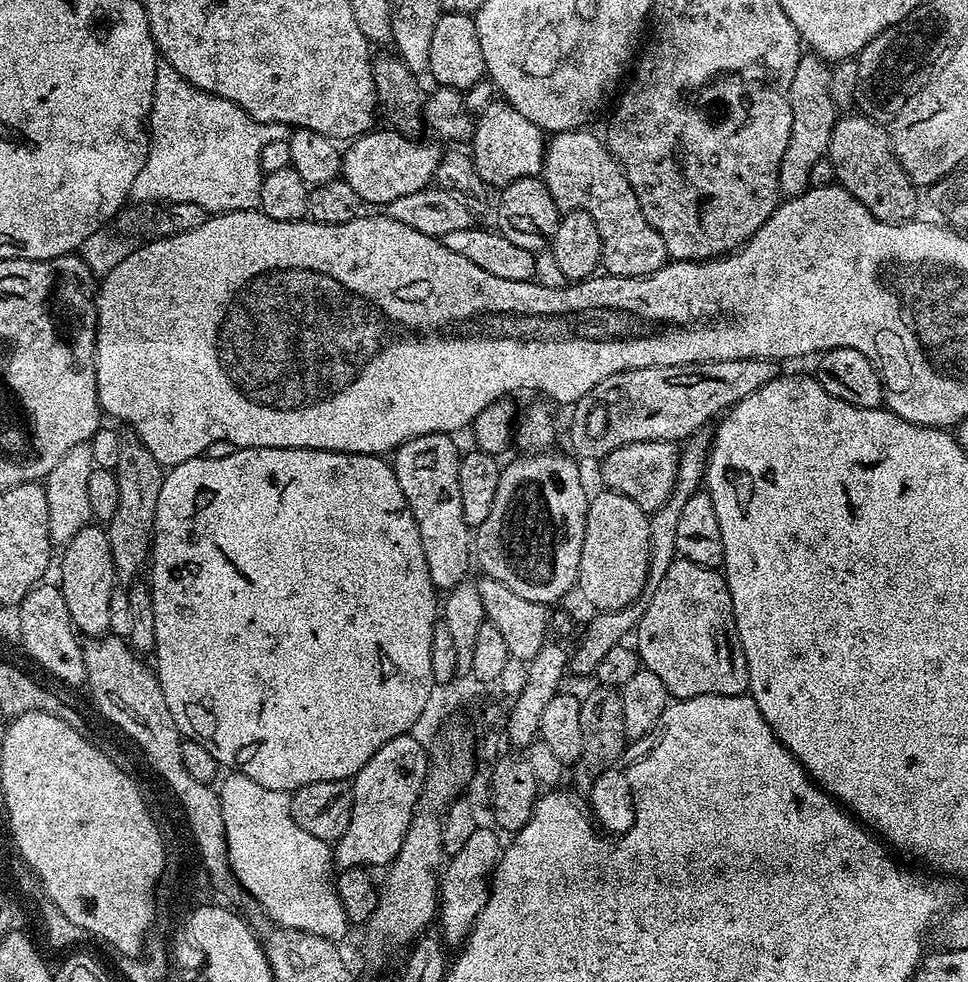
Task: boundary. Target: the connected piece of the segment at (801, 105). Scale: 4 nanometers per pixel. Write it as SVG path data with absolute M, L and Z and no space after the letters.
M815 54L801 55L798 70L794 70L794 82L790 82L790 142L778 170L778 192L781 197L801 196L810 187L810 170L814 162L825 159L838 119L834 98L830 98L829 61Z

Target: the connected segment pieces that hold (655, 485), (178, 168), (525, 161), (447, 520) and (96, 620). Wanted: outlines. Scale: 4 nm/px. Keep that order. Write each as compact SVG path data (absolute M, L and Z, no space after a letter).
M651 440L623 444L599 461L600 480L609 492L617 492L646 513L658 511L676 491L681 449L671 440Z
M166 62L157 63L154 98L148 115L148 157L142 170L138 170L138 178L134 178L131 199L159 202L164 206L186 202L202 206L208 214L250 212L259 209L260 187L266 175L260 168L262 146L267 146L269 142L287 140L289 135L289 125L258 122L234 102L218 98L186 82L186 78L182 78L182 74L174 70L174 66Z
M497 98L493 100L486 110L482 110L475 117L474 127L472 130L472 139L470 141L470 155L478 174L481 176L481 182L488 188L499 190L510 182L516 182L518 178L527 176L539 177L544 170L544 149L546 147L546 133L543 128L538 127L530 118L518 114L514 106L510 106L507 100Z
M446 432L422 434L418 438L410 438L394 452L398 486L402 486L402 494L406 494L406 502L416 519L418 534L422 538L422 554L426 554L426 570L430 570L430 582L437 590L451 590L465 583L468 563L471 565L474 560L474 536L466 518L462 518L462 493L458 491L458 466L462 452L456 449L452 440L455 439Z
M95 523L88 524L85 528L78 530L74 534L74 538L70 538L70 542L63 545L61 554L58 556L58 564L60 560L60 580L58 579L58 587L62 598L66 598L66 610L70 610L70 618L72 626L77 633L84 638L100 638L110 629L110 598L112 593L117 591L118 581L116 579L116 571L114 570L114 560L110 554L110 542L108 541L108 533L103 527L97 526Z

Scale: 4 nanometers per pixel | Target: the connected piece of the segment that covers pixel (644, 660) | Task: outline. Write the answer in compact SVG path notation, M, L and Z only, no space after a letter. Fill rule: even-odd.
M676 559L670 570L666 570L666 578L662 578L658 590L654 590L646 614L642 614L634 629L635 636L634 647L640 655L641 665L662 678L669 697L685 700L699 696L742 696L748 692L746 654L740 645L728 582L717 569Z

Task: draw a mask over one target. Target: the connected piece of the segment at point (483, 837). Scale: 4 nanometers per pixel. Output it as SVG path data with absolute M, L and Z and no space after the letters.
M477 826L474 834L470 834L470 838L462 845L462 850L451 856L439 873L438 931L445 945L459 946L467 940L472 923L476 921L478 914L482 914L488 901L488 889L502 855L501 837L489 828Z

